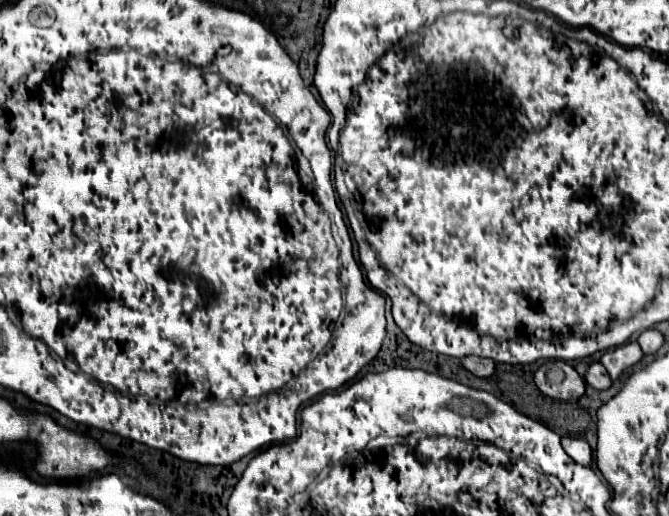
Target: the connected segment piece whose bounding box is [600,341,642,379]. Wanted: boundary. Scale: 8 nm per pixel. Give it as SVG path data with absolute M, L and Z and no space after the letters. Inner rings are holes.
M628 341L628 343L624 343L624 345L620 345L620 347L612 349L612 351L606 351L602 355L600 363L606 367L606 371L608 371L608 375L612 379L618 379L618 375L624 369L636 365L640 359L642 359L640 345L636 341Z

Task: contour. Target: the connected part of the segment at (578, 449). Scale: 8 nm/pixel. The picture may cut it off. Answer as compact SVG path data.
M564 437L562 439L564 451L580 465L590 465L592 461L592 449L584 439L574 439L574 437Z

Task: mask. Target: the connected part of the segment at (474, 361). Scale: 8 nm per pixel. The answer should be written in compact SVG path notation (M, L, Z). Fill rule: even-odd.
M468 355L462 359L462 367L466 371L470 371L476 377L490 377L494 373L494 361L492 359L484 359L484 357L474 357Z

